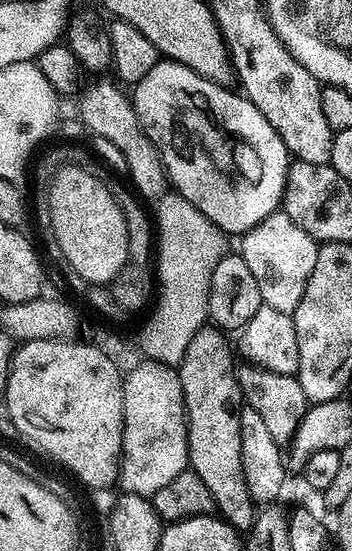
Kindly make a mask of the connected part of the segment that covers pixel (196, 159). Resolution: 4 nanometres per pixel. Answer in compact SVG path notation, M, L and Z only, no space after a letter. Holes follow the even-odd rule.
M164 58L154 66L154 70L150 70L150 74L146 74L146 78L135 84L133 92L136 93L131 93L130 99L142 130L160 151L171 187L186 198L186 202L202 210L202 214L206 214L206 218L210 218L210 222L214 222L221 232L243 234L281 207L290 153L287 146L280 143L274 126L270 126L270 122L266 122L266 118L262 118L259 110L253 108L252 103L239 91L236 93L232 90L231 87L202 78L177 60ZM256 140L276 147L276 180L264 173Z

